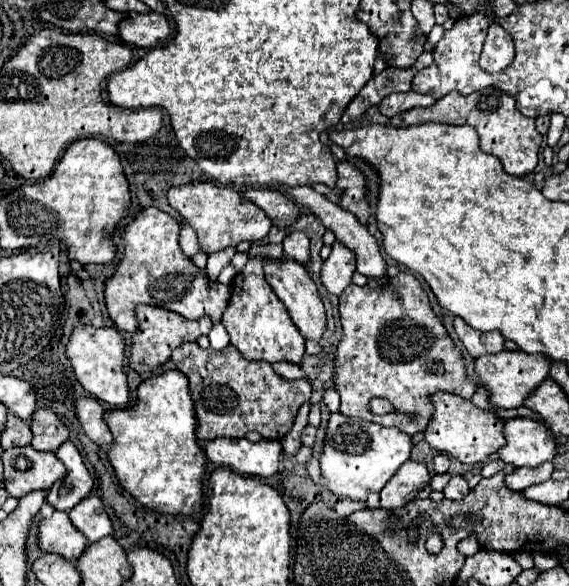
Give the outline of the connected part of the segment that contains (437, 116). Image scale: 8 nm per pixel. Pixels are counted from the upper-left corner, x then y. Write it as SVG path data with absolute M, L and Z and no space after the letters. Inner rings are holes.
M486 87L470 95L460 95L458 91L448 93L446 97L438 99L428 109L410 109L406 113L400 113L390 119L392 127L410 127L420 123L446 123L446 125L472 125L480 135L480 147L484 153L490 153L500 159L502 167L510 175L524 177L534 171L538 163L538 151L542 143L542 135L536 131L534 119L524 117L516 109L516 101L512 95L496 89Z

